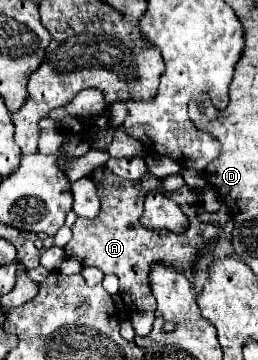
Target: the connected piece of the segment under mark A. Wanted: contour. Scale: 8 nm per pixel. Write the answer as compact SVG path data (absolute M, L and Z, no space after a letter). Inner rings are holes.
M96 167L94 173L90 173L90 179L98 187L98 197L102 203L100 215L94 219L82 219L78 217L74 227L72 227L72 239L64 247L64 253L68 259L76 259L82 265L92 265L102 269L104 273L114 273L120 279L120 297L124 301L124 307L130 315L132 327L136 335L144 337L152 329L154 321L154 311L156 311L156 299L150 291L150 265L154 261L168 263L186 275L192 271L192 263L198 259L204 247L216 243L218 239L218 229L214 225L206 225L198 221L198 208L200 201L196 193L184 185L174 193L166 192L158 179L148 175L142 181L124 181L116 177L108 167ZM150 189L161 189L161 191L176 203L182 203L182 211L188 215L189 227L184 235L176 235L168 229L144 229L140 225L140 215L142 215L142 199Z

